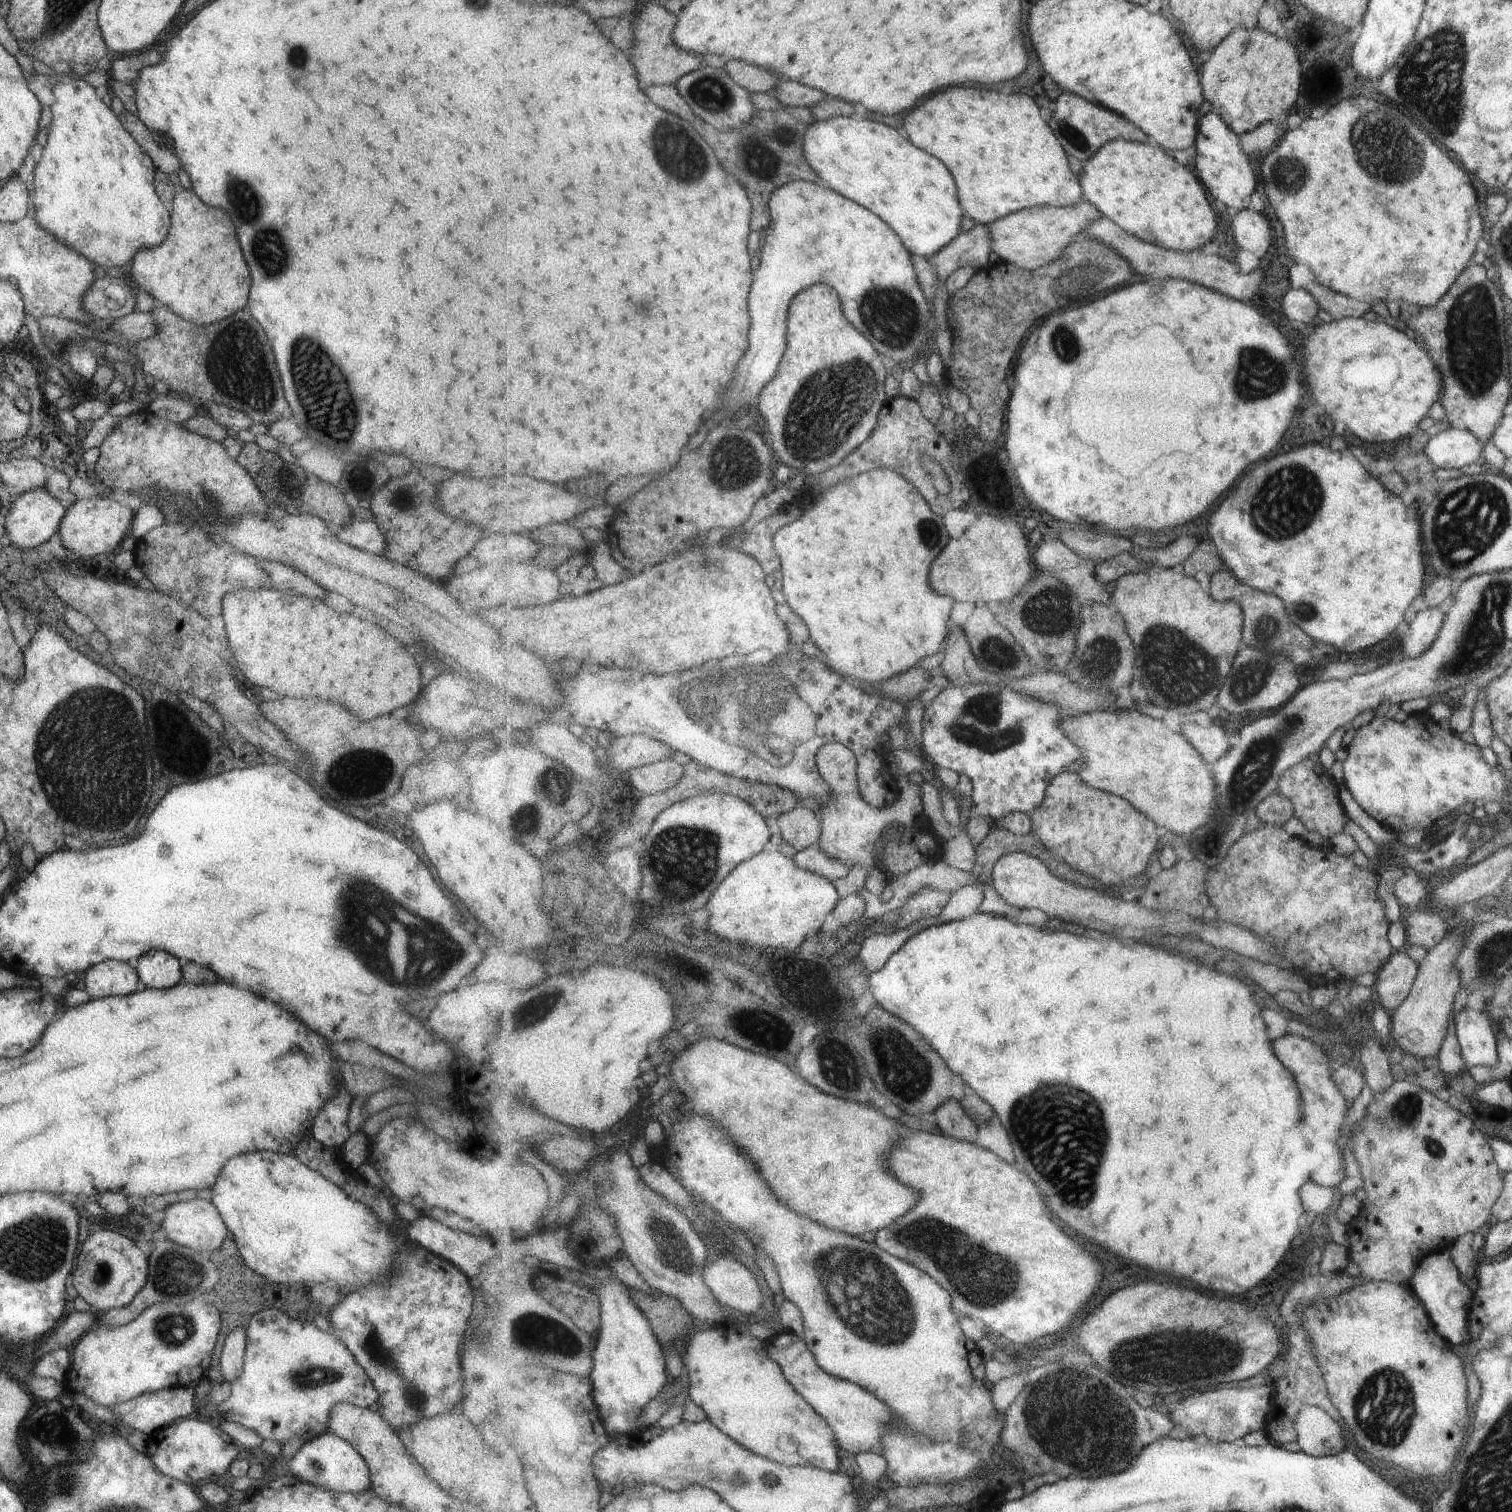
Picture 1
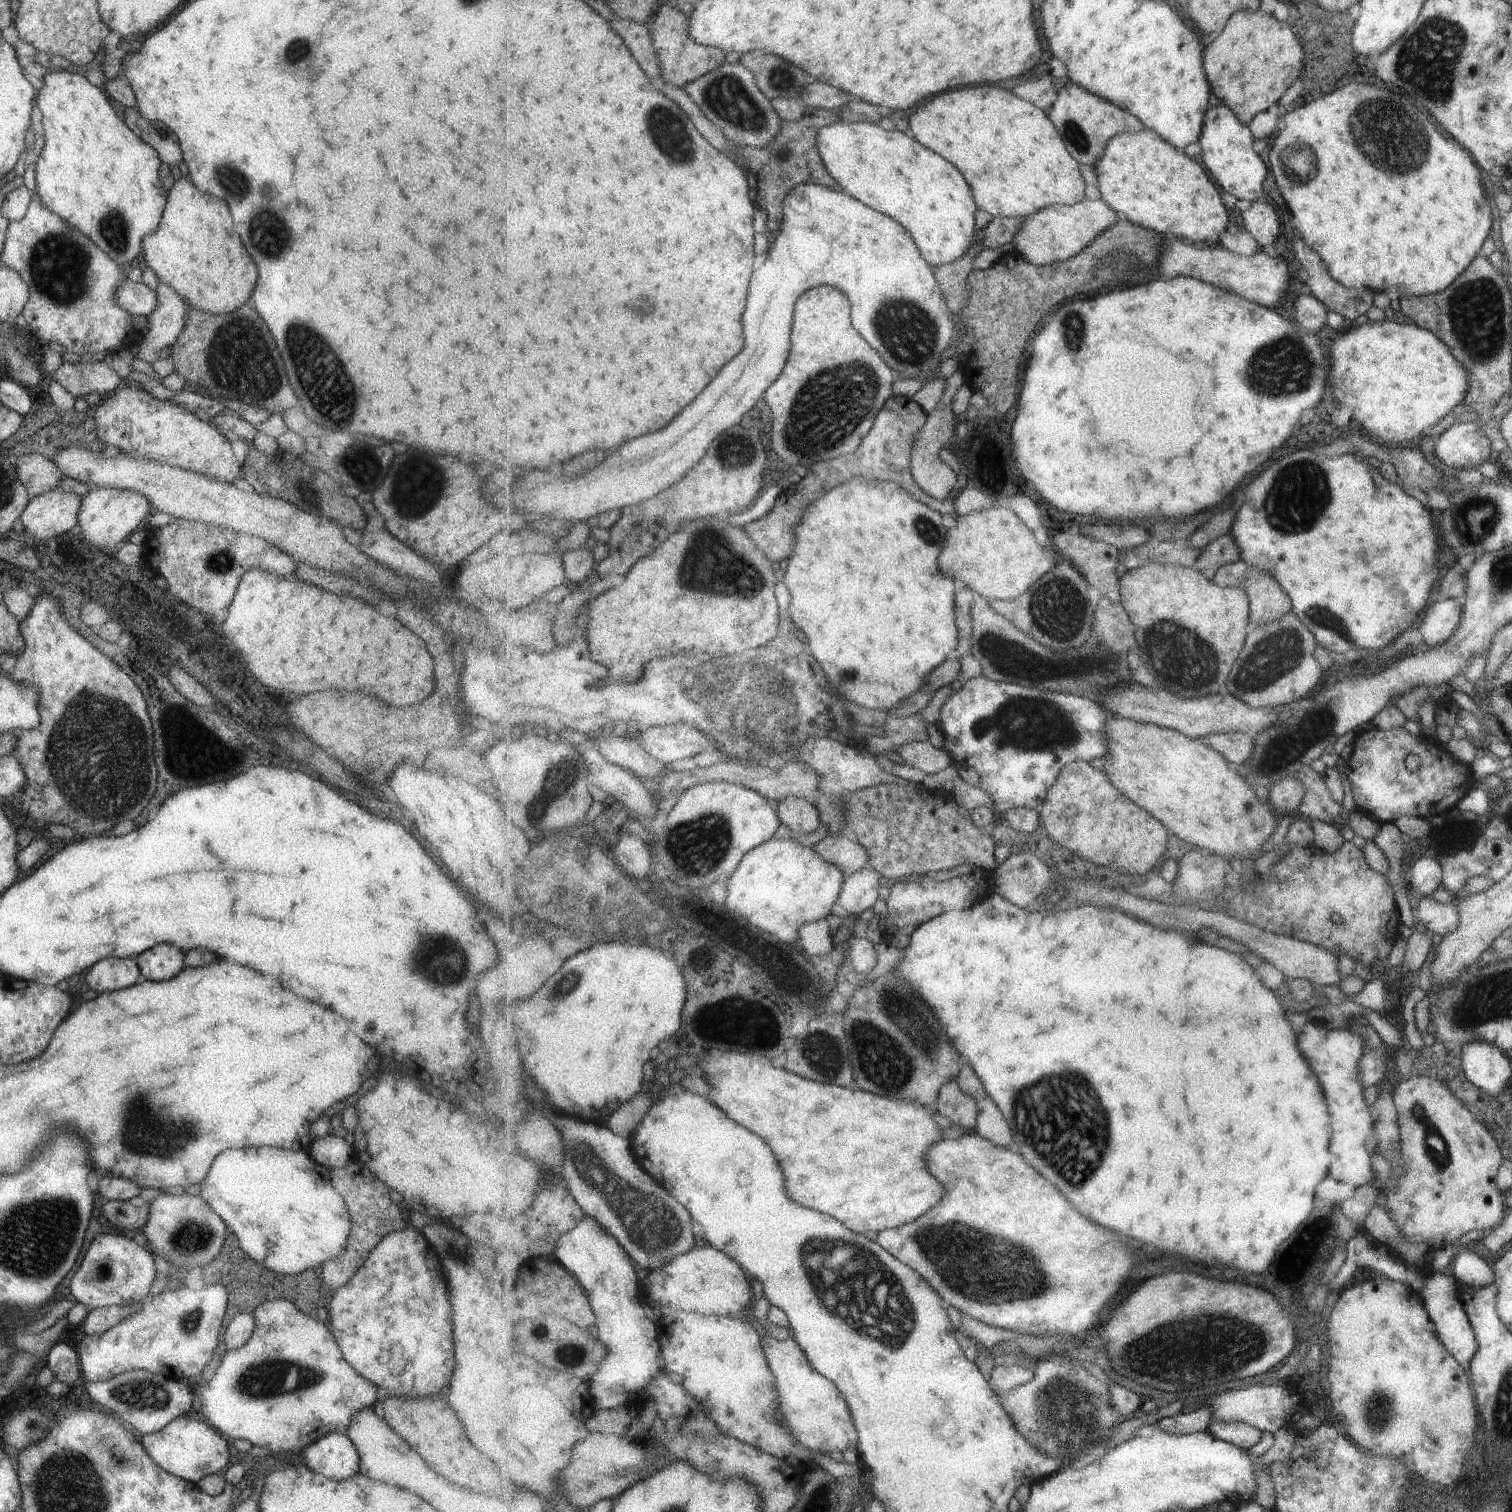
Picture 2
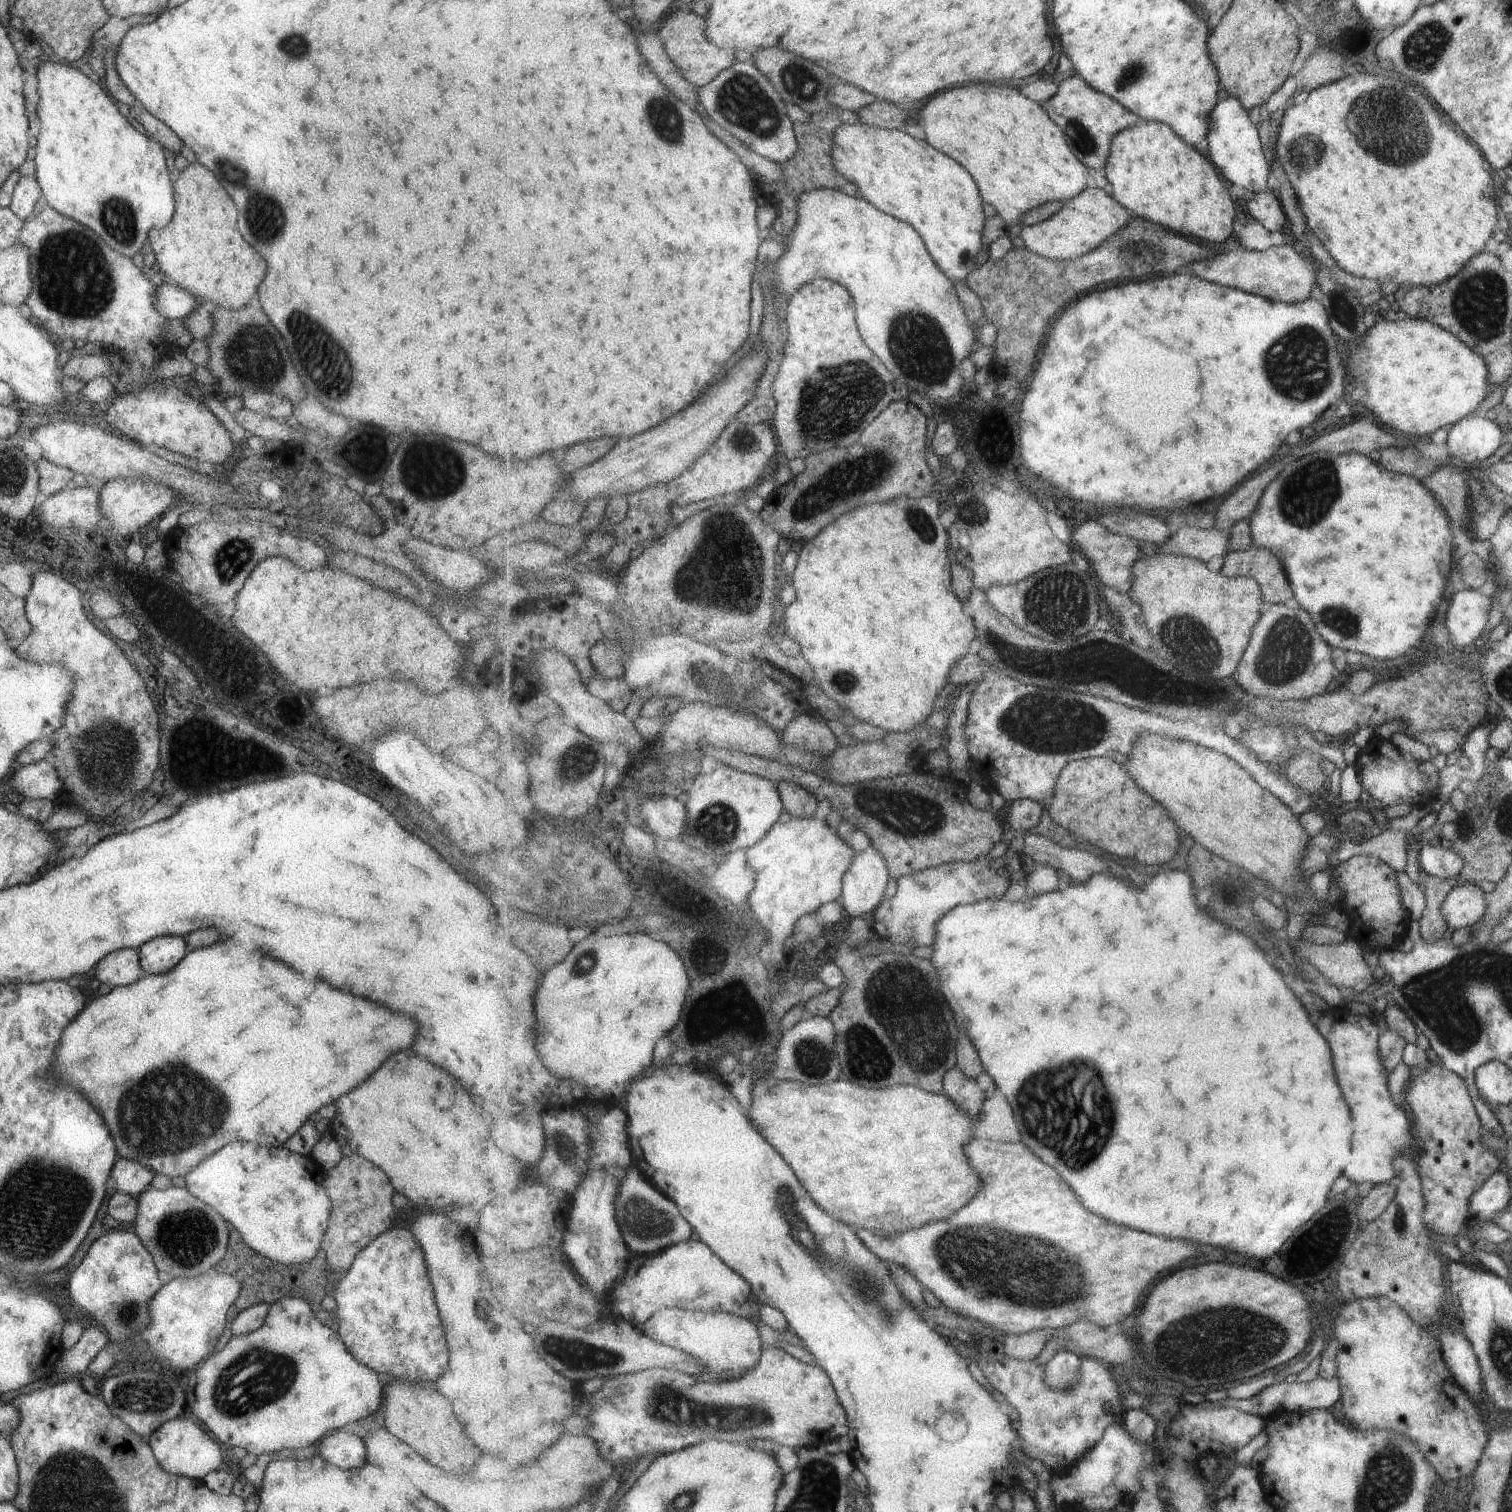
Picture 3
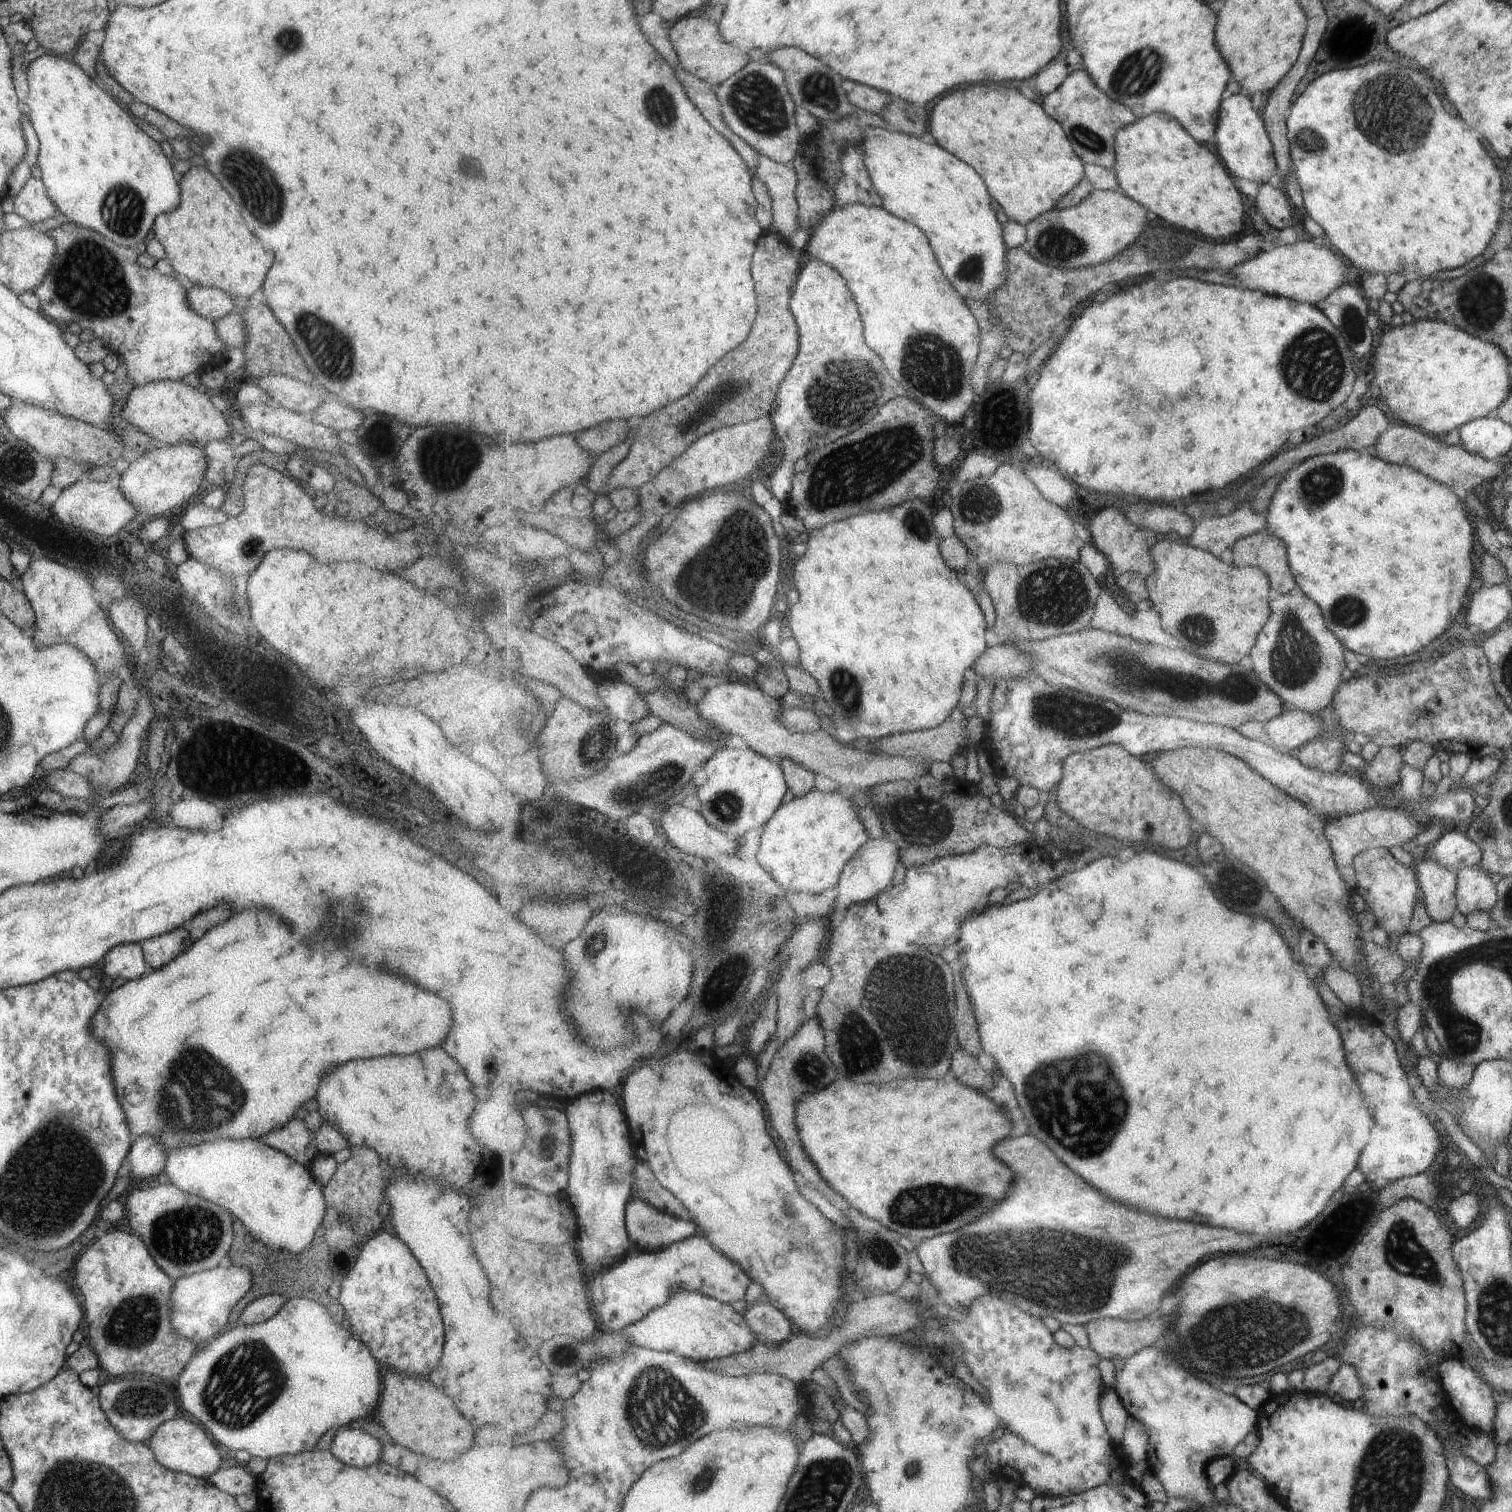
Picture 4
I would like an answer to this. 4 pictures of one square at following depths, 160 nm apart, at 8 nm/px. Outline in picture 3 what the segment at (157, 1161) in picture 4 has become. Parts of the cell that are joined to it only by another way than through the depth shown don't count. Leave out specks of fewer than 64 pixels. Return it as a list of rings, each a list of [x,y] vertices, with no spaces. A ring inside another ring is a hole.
[[[117,1158],[110,1170],[110,1176],[115,1181],[115,1188],[120,1193],[137,1197],[146,1188],[154,1176],[148,1168],[131,1159]]]

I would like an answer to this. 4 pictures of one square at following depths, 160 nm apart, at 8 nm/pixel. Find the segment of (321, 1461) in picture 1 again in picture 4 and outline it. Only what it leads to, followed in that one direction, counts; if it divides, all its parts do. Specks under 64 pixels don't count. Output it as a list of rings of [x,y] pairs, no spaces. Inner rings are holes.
[[[345,1426],[339,1428],[329,1450],[339,1462],[361,1468],[373,1464],[379,1458],[381,1444],[362,1429]]]

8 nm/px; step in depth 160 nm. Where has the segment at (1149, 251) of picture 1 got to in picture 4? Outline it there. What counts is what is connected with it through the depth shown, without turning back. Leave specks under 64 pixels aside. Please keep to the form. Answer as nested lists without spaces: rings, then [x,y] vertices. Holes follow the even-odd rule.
[[[1305,240],[1295,241],[1290,245],[1267,247],[1233,267],[1231,276],[1239,280],[1239,286],[1245,286],[1247,289],[1314,305],[1337,288],[1337,285],[1347,283],[1345,275],[1349,275],[1349,270],[1345,268],[1337,252]]]

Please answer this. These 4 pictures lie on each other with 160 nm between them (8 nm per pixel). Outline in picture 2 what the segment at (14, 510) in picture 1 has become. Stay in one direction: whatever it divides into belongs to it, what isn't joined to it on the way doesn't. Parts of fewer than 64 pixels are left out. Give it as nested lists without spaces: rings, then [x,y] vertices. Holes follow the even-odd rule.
[[[59,487],[29,499],[18,518],[23,532],[33,538],[53,538],[73,528],[82,497],[63,492]]]

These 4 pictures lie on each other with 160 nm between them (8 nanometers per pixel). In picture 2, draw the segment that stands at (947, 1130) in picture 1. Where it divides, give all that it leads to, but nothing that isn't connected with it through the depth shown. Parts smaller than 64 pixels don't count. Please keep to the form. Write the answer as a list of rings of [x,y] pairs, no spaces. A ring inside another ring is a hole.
[[[952,1081],[940,1090],[935,1110],[951,1120],[954,1126],[975,1132],[980,1109],[978,1106],[979,1102],[964,1093],[957,1081]]]

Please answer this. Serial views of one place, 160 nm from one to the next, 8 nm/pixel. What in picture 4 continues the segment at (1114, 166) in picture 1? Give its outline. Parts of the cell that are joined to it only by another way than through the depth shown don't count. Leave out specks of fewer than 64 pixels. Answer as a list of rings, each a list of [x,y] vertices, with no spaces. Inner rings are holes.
[[[1155,113],[1122,128],[1116,136],[1116,161],[1122,192],[1170,226],[1220,242],[1243,230],[1245,206],[1232,174],[1173,117]]]

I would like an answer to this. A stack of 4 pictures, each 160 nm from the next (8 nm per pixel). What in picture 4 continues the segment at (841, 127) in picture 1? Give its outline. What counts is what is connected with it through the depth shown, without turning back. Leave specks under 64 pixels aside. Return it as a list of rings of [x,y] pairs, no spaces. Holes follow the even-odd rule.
[[[865,129],[860,149],[873,184],[883,201],[883,208],[903,220],[909,220],[911,224],[917,224],[929,236],[945,276],[949,276],[949,282],[961,292],[961,296],[987,303],[986,298],[993,291],[997,293],[1005,284],[1009,249],[1003,242],[1003,225],[993,210],[993,200],[983,178],[969,164],[961,162],[941,146],[927,144],[919,137],[895,130]]]

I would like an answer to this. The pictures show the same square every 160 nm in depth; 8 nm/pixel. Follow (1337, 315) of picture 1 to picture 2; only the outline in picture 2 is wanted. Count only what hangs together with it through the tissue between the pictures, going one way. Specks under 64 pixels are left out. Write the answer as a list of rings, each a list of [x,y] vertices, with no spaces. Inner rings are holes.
[[[1296,233],[1293,238],[1293,256],[1307,273],[1305,284],[1311,296],[1321,302],[1327,311],[1339,314],[1348,323],[1353,323],[1357,316],[1367,312],[1375,292],[1363,287],[1348,289],[1335,282],[1328,275],[1320,256],[1299,239]]]

